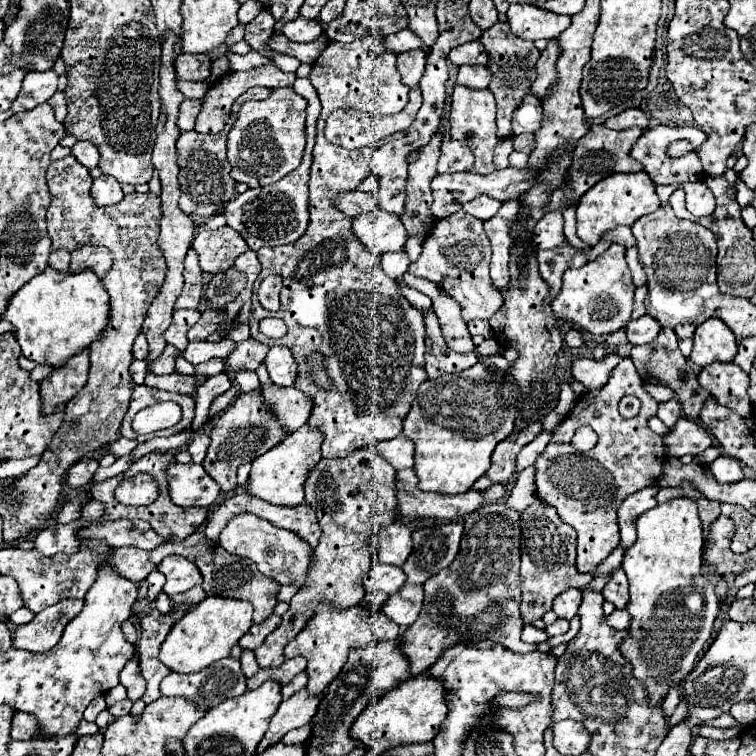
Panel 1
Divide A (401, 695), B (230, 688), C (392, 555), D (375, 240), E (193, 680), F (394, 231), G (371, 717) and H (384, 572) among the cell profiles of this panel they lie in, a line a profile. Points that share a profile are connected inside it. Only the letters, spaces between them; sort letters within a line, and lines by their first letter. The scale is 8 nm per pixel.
A G
B E
C
D F
H

